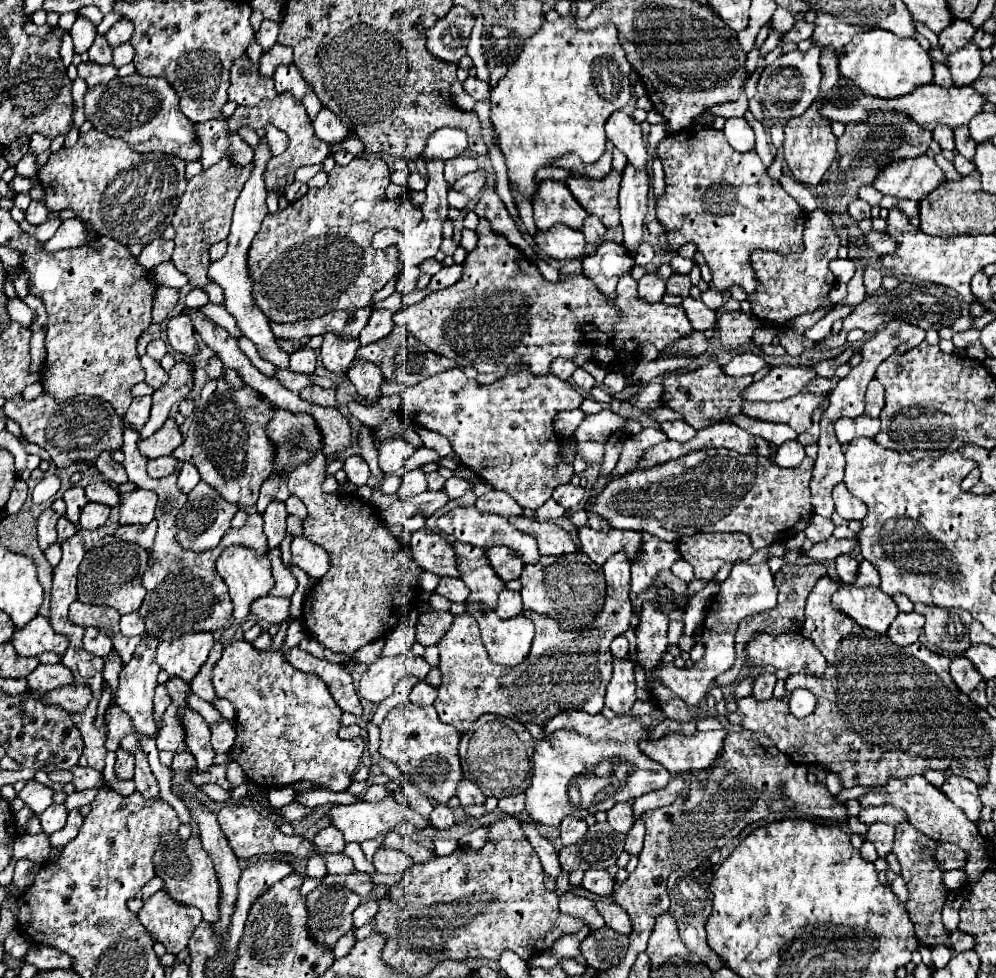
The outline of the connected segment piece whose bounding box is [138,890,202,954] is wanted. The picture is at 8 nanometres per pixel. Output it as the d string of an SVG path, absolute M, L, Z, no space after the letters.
M158 890L144 902L138 918L152 938L160 940L172 954L188 946L192 932L202 920L198 908L176 904L164 890Z

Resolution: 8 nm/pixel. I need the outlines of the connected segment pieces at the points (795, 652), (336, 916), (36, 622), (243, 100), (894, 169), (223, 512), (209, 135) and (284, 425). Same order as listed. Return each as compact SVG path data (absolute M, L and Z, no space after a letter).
M758 632L758 636L754 636L750 642L746 642L744 646L744 654L746 654L746 666L748 668L774 668L774 670L788 670L790 674L812 674L812 676L822 676L826 670L826 658L822 658L822 654L818 652L818 648L814 646L812 640L804 638L802 632L794 632L794 634L782 634L782 636L772 636L766 632Z
M318 886L306 896L308 934L324 946L334 948L338 938L350 932L352 912L360 904L360 896L344 886Z
M40 614L34 620L30 620L26 628L14 632L12 644L18 656L40 656L42 652L56 652L62 656L68 648L66 636L56 634L50 628L50 622Z
M248 56L234 60L230 70L228 100L238 106L256 106L262 100L274 100L278 92L274 90L274 80L262 80L258 64L250 62Z
M922 154L918 158L892 162L886 170L880 172L878 180L874 182L874 188L888 196L920 202L934 188L938 188L942 180L946 180L944 172L930 156Z
M200 482L192 492L188 492L188 500L184 508L178 512L178 522L176 522L178 544L184 550L192 550L192 552L206 552L216 548L224 532L230 528L230 520L236 512L238 512L238 506L226 504L226 500L222 500L222 496L214 492L214 488Z
M206 120L202 124L194 124L196 142L202 148L200 162L204 168L216 164L222 156L230 156L236 164L248 164L254 152L238 134L228 134L224 120Z
M272 406L274 418L266 426L266 436L270 438L274 446L274 460L272 460L272 474L290 474L294 468L298 468L304 462L310 462L318 450L324 448L322 432L316 424L316 420L310 414L292 414L290 410Z

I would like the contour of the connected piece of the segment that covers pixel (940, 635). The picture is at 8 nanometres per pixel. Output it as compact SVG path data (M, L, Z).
M914 604L914 612L926 618L924 634L928 642L940 650L962 654L970 648L968 628L972 622L970 612L960 608L938 608L928 604Z

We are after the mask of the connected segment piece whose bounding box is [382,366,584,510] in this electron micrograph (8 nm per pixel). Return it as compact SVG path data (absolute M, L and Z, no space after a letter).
M456 366L450 368L448 372L426 378L422 384L416 384L412 388L402 388L400 384L384 382L382 394L384 396L400 394L402 396L400 410L405 418L446 436L448 442L452 444L452 450L456 452L464 466L472 468L482 480L492 484L496 490L510 494L522 508L538 510L552 496L552 490L560 484L570 482L574 474L570 464L558 460L558 436L554 432L552 422L558 412L580 408L584 398L568 380L560 380L554 374L534 376L526 366L520 366L514 374L508 372L494 384L484 386L478 384L476 380L466 378L464 372Z

